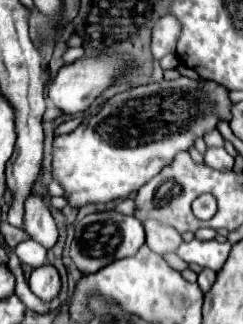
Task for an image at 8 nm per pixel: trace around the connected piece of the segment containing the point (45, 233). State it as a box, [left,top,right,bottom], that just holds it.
[24,168,58,248]

